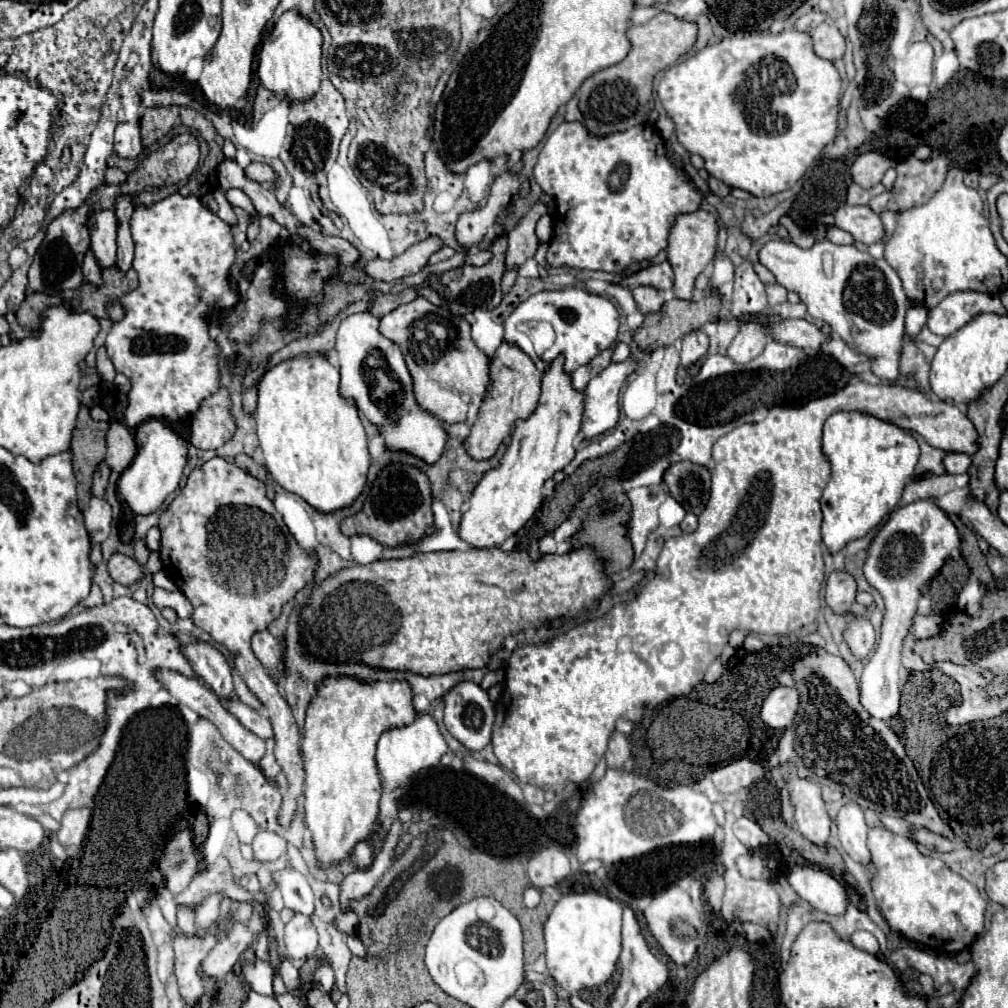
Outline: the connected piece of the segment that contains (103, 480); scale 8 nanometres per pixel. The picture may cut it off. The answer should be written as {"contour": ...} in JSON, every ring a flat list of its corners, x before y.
{"contour":[[100,462,98,468,96,468,96,472,94,472,94,484,92,484,92,494,96,498,104,496,106,486,108,486,108,478,110,478,110,468,104,462]]}

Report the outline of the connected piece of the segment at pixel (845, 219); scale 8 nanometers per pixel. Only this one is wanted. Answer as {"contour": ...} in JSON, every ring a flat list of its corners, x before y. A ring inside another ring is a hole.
{"contour":[[840,206,834,214,836,226,850,232,856,242,874,244,884,236,880,216,870,206]]}

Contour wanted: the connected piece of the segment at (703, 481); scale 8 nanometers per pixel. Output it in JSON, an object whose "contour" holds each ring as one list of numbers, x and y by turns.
{"contour":[[676,462,664,472,668,492,694,514,700,514,710,494,710,470,694,462]]}

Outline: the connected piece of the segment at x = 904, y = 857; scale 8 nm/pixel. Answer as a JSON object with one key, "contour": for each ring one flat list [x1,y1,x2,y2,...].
{"contour":[[884,828,870,830,868,848,876,866,872,892,892,930,938,954,966,950,984,934,986,900,972,882,952,872,940,860,940,854,926,856,914,840]]}

